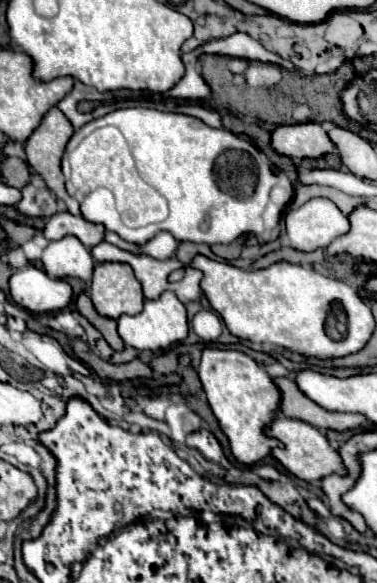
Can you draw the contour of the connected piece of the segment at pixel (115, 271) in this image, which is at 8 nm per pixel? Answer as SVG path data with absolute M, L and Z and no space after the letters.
M99 263L93 273L91 301L99 315L109 317L109 319L119 319L121 315L137 315L143 309L143 291L141 291L141 285L135 279L133 269L129 265Z

